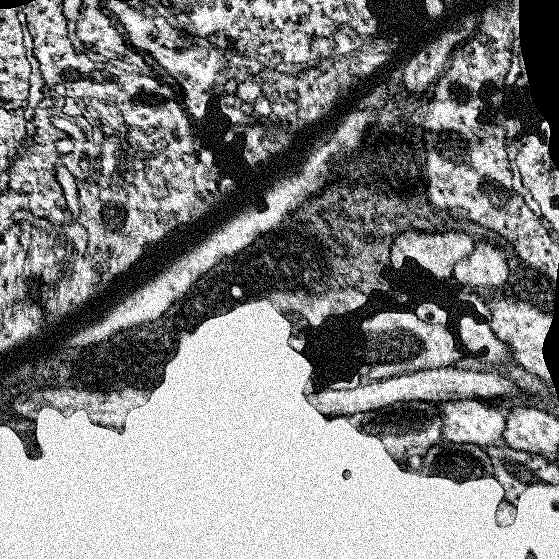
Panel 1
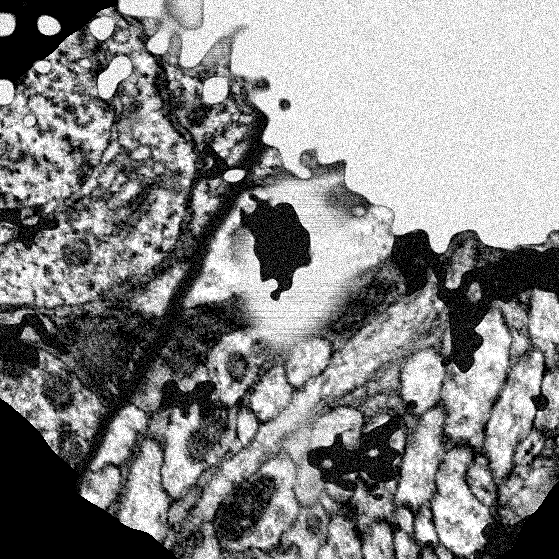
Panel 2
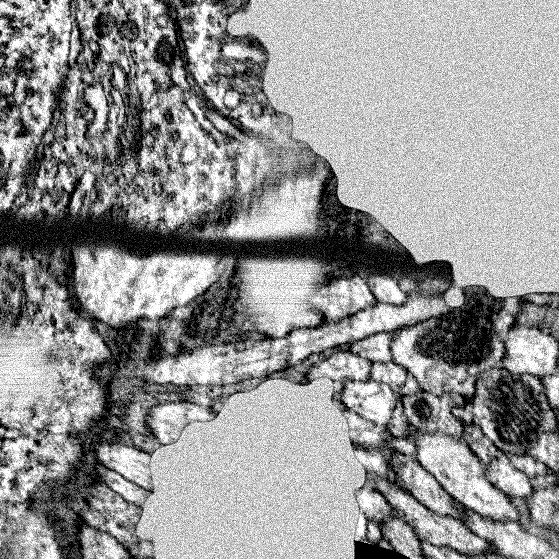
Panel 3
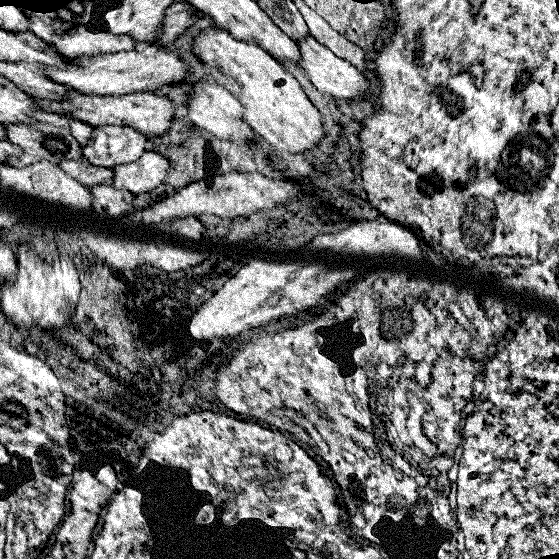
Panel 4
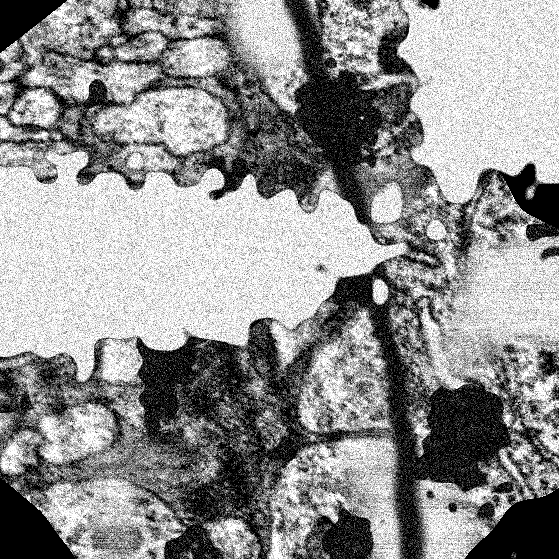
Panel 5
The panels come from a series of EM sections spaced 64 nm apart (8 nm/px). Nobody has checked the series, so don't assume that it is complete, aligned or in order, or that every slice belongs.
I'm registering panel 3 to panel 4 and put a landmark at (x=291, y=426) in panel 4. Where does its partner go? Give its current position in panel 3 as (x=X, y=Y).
(x=216, y=121)

